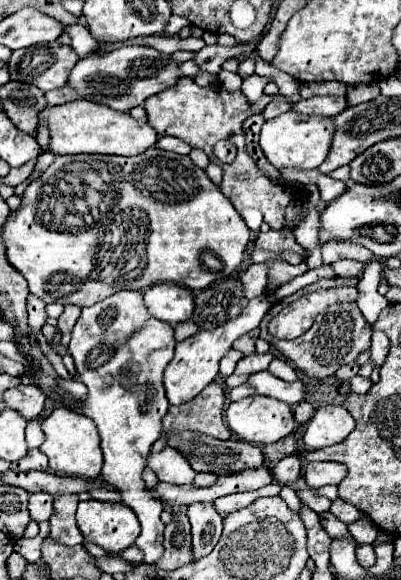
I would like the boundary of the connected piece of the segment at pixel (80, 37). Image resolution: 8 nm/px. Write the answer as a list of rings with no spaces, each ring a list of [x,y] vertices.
[[[85,25],[65,27],[65,33],[71,37],[71,47],[75,49],[75,53],[77,53],[81,59],[101,47],[101,43],[91,37],[91,33],[89,33],[89,29],[87,29]]]

